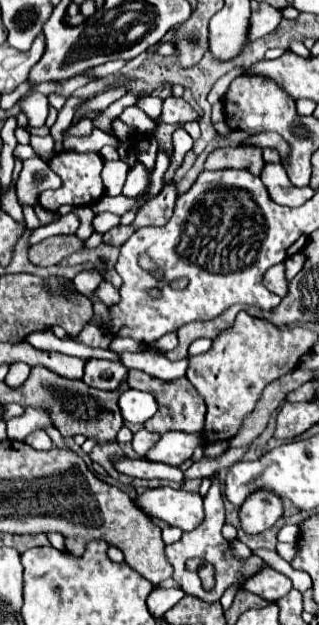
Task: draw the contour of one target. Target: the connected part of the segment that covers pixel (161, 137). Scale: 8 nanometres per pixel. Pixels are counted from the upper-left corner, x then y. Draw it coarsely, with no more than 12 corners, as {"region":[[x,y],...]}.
{"region":[[158,124],[156,140],[160,150],[172,154],[172,132],[178,124]]}

